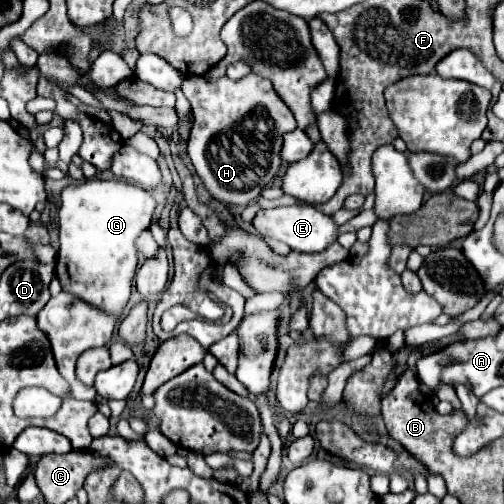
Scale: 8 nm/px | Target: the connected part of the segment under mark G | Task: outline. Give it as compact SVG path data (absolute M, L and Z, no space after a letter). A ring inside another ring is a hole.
M91 178L69 184L61 190L59 208L59 256L55 276L63 292L119 314L131 294L131 280L137 272L135 240L153 218L153 198L139 186L117 178Z

